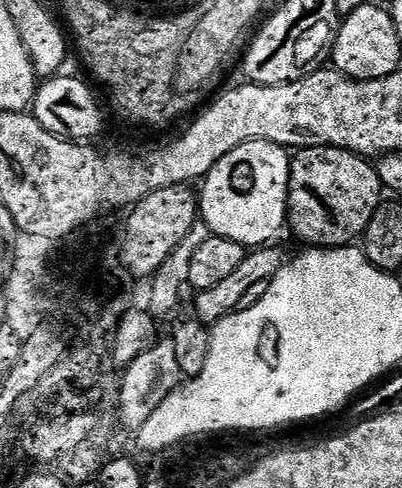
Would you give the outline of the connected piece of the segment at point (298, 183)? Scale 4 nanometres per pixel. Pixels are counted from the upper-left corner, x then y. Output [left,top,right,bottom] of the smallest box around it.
[289,149,384,247]

